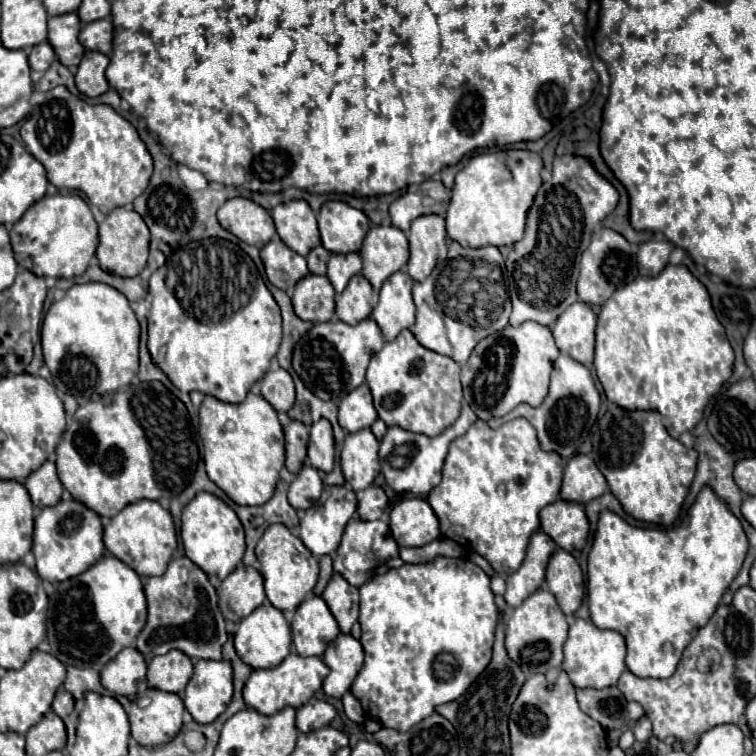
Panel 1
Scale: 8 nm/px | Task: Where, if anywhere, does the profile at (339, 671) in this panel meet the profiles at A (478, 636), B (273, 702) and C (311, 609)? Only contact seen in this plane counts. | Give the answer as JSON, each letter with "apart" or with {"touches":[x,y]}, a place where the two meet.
{"A":{"touches":[361,664]},"B":{"touches":[328,673]},"C":{"touches":[330,643]}}

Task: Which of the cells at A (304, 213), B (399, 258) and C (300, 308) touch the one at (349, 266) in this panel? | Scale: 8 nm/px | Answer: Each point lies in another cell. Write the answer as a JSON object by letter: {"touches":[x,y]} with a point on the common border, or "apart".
{"A":"apart","B":{"touches":[361,261]},"C":{"touches":[331,283]}}

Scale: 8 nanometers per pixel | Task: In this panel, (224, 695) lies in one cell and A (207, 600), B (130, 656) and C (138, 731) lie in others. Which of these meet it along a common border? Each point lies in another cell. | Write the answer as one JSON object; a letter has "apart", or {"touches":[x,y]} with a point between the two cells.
{"A":{"touches":[208,658]},"B":"apart","C":{"touches":[182,700]}}

